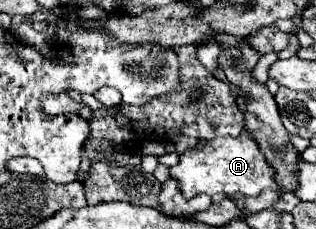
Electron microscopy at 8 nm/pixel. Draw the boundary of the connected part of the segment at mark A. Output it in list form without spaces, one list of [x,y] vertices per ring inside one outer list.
[[[212,138],[208,140],[208,146],[212,152],[198,150],[206,142],[200,142],[196,148],[186,150],[180,158],[178,166],[170,168],[170,176],[178,178],[180,190],[184,198],[194,198],[196,194],[224,194],[224,196],[256,196],[262,190],[278,190],[278,182],[274,178],[274,166],[270,166],[260,154],[260,148],[252,138]]]

